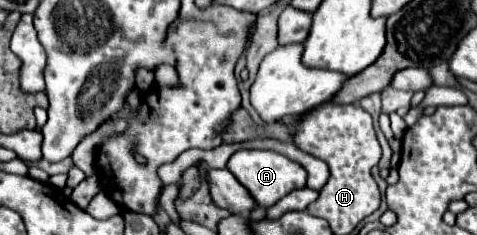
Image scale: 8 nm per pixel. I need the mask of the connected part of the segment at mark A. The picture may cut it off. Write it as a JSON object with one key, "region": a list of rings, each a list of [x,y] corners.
{"region":[[[238,150],[228,160],[228,170],[238,178],[238,182],[244,188],[248,188],[256,204],[262,208],[268,208],[276,204],[280,198],[284,198],[286,194],[290,194],[292,190],[306,186],[306,170],[298,162],[274,150]]]}

